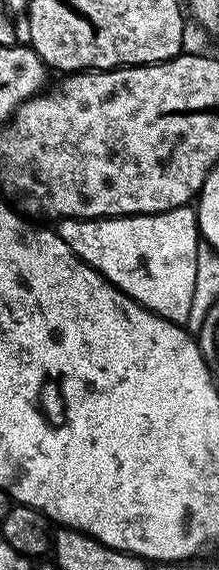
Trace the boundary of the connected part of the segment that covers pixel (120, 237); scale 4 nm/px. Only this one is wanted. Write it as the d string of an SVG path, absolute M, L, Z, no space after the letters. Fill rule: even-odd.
M182 207L166 213L139 213L132 217L66 217L58 225L61 226L56 226L55 232L65 240L71 252L104 275L116 289L169 321L188 322L191 298L195 295L195 263L199 248L196 208Z

